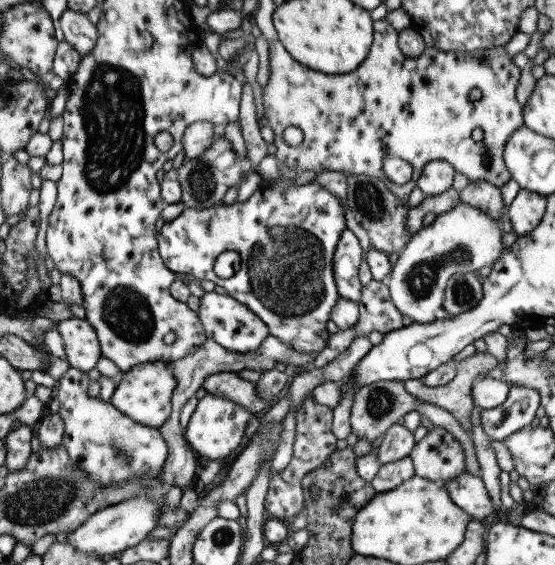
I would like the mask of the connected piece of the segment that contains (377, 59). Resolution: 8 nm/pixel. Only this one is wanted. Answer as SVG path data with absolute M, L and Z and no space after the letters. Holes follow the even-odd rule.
M376 20L372 22L372 40L369 46L367 55L364 60L349 73L342 74L324 74L309 68L300 66L286 49L282 46L280 41L269 42L268 47L268 79L262 89L262 106L264 109L263 122L272 130L273 144L276 147L276 152L273 156L276 160L284 163L286 167L292 169L296 173L304 171L322 172L322 171L336 171L342 172L344 175L348 174L364 174L369 177L377 178L385 183L385 187L390 190L393 195L396 195L406 206L408 194L414 186L417 186L416 180L422 171L422 168L432 160L442 160L448 162L454 172L465 174L469 181L484 181L493 184L500 188L504 182L510 179L510 173L504 167L502 161L503 146L508 140L510 134L514 133L517 128L523 125L521 106L516 102L515 88L519 81L519 68L514 66L511 61L511 56L503 49L503 44L499 46L491 46L490 48L475 49L470 51L448 51L444 52L432 47L425 47L425 49L416 57L407 57L397 45L397 31L386 22L386 20ZM288 126L296 126L302 132L302 140L296 146L289 146L282 139L282 130ZM388 154L389 156L397 156L398 158L408 162L411 167L411 179L408 183L403 185L391 184L391 180L387 180L384 171L382 171L382 157Z

